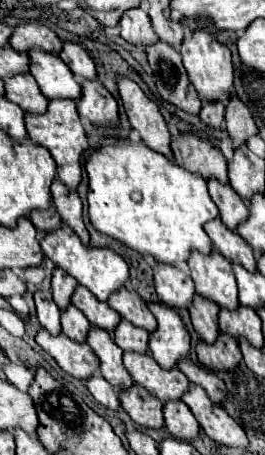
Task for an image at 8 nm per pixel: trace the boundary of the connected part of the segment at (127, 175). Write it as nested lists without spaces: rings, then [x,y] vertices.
[[[103,140],[101,148],[87,160],[85,170],[89,176],[89,218],[95,230],[119,240],[141,256],[151,256],[159,264],[181,266],[193,250],[211,254],[213,242],[203,230],[203,224],[215,220],[219,210],[209,196],[207,182],[199,174],[191,174],[145,144],[133,144],[129,140]]]

